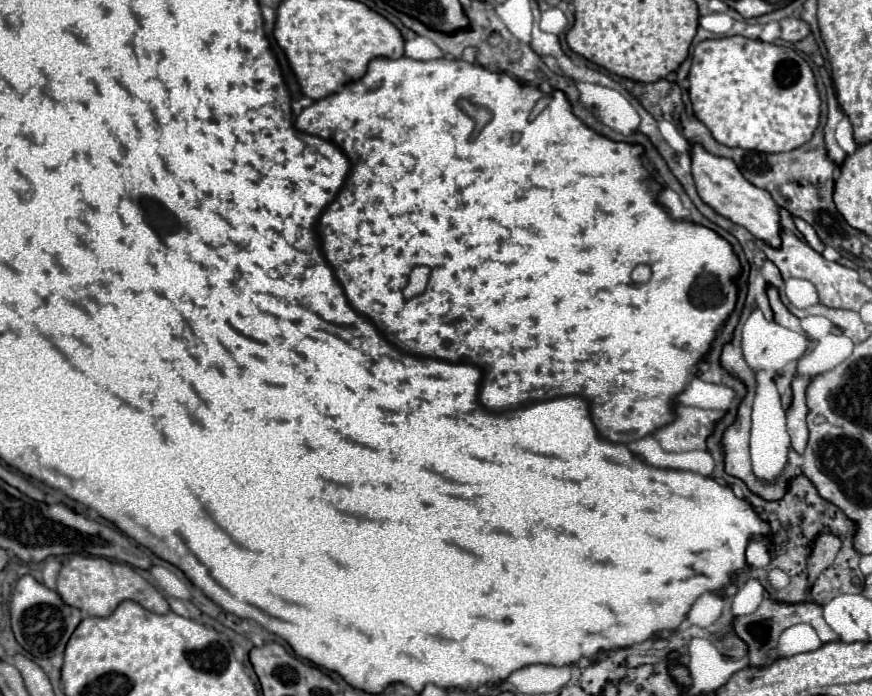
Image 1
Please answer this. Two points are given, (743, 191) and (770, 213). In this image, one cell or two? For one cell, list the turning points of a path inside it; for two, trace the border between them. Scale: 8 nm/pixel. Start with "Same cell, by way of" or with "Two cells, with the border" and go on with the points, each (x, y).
Same cell, by way of (765, 202)

